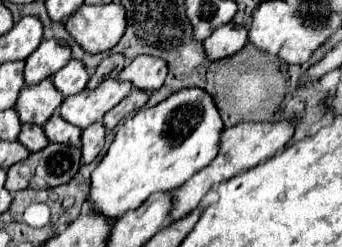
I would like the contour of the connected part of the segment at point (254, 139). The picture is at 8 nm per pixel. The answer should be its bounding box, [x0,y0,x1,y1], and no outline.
[171,118,295,218]

